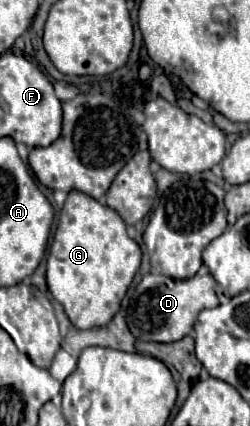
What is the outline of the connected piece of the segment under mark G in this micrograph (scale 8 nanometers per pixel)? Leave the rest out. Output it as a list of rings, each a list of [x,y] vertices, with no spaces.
[[[71,191],[61,209],[57,231],[53,237],[51,251],[49,251],[47,285],[49,285],[53,299],[63,305],[65,315],[69,317],[73,327],[77,327],[77,329],[105,327],[119,311],[121,299],[125,297],[139,265],[141,265],[141,249],[133,239],[129,239],[121,217],[113,209],[95,201],[93,197],[89,197],[81,191]]]

